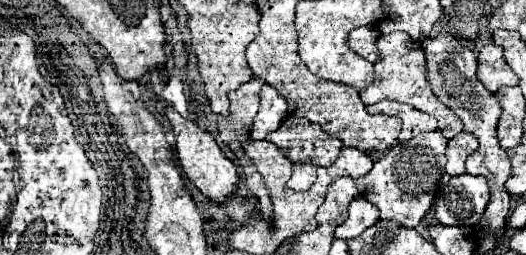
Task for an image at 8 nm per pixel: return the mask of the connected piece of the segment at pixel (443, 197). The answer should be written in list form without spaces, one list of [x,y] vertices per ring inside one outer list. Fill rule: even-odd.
[[[472,174],[454,176],[450,178],[448,186],[436,194],[436,200],[434,200],[436,218],[440,224],[446,224],[446,226],[478,226],[488,200],[490,200],[490,188],[486,178],[472,176]]]

